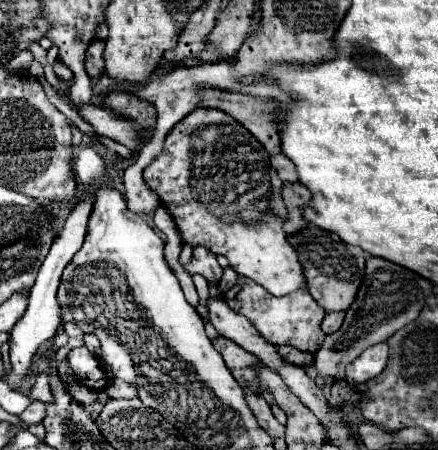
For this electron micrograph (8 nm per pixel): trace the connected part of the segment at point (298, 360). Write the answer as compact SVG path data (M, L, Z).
M277 347L277 349L279 349L279 355L285 361L291 361L291 363L301 365L301 367L309 367L315 361L315 353L303 353L303 351L295 349L295 347Z

